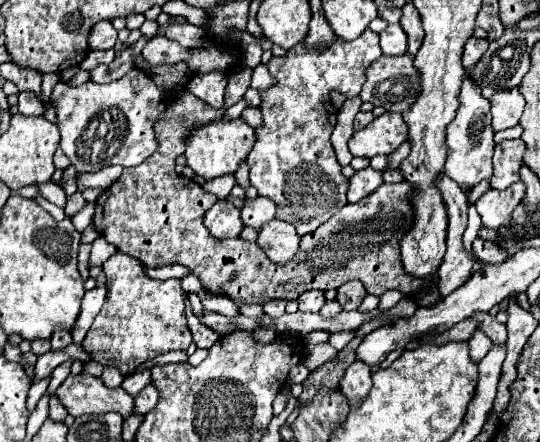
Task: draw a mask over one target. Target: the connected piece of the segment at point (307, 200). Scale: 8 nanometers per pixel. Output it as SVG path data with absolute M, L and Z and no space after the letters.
M366 28L360 38L352 42L338 38L320 54L304 50L304 44L296 44L286 58L274 56L266 64L276 84L260 92L264 126L256 130L256 144L248 154L250 184L260 196L274 200L276 218L292 224L300 236L316 230L340 206L348 204L348 178L342 176L342 166L330 144L330 134L336 126L336 108L330 102L330 92L338 90L344 96L358 96L366 68L380 56L378 34Z

